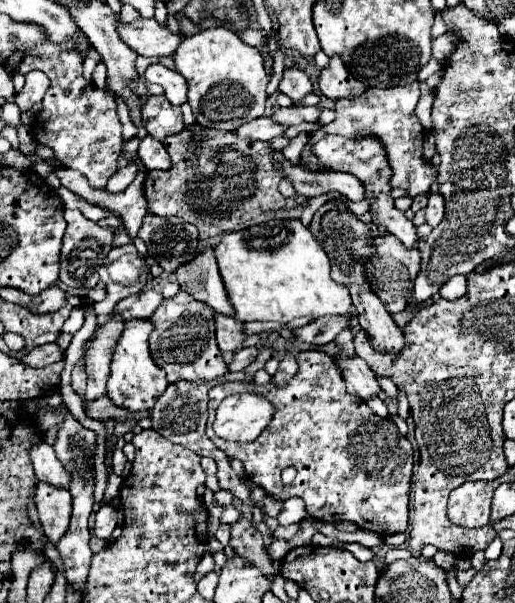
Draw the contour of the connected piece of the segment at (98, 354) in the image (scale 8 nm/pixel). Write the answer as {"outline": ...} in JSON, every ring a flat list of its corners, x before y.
{"outline":[[114,315,102,329,94,335,92,347,86,353,86,375,88,375,88,387,84,395,84,403,90,403,102,395,106,395,106,379,110,375,110,359,112,349,118,341,118,335,122,333,124,321]]}

